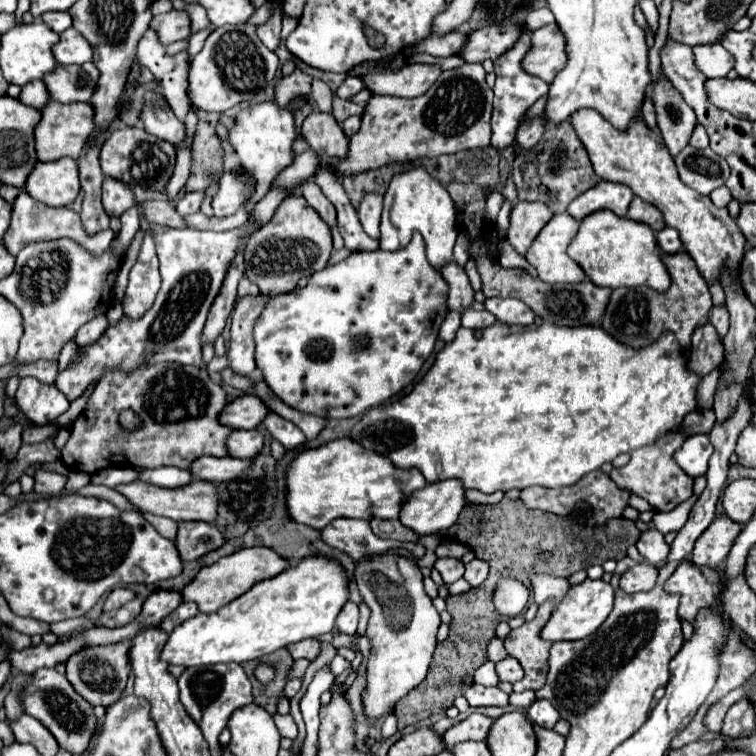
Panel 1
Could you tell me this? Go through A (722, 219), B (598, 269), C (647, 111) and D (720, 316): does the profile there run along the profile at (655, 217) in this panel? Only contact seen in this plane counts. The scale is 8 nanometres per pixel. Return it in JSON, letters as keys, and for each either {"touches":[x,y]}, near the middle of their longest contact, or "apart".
{"A":{"touches":[653,206]},"B":{"touches":[641,222]},"C":"apart","D":"apart"}

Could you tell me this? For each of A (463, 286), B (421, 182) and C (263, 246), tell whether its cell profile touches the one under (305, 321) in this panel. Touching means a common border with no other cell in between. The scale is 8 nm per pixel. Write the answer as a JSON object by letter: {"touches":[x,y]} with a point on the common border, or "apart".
{"A":{"touches":[446,287]},"B":{"touches":[409,243]},"C":{"touches":[281,292]}}

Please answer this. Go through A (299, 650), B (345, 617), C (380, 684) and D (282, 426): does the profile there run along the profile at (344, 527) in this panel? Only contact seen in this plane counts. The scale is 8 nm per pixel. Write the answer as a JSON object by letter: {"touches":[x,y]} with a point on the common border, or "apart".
{"A":"apart","B":"apart","C":{"touches":[375,553]},"D":"apart"}

